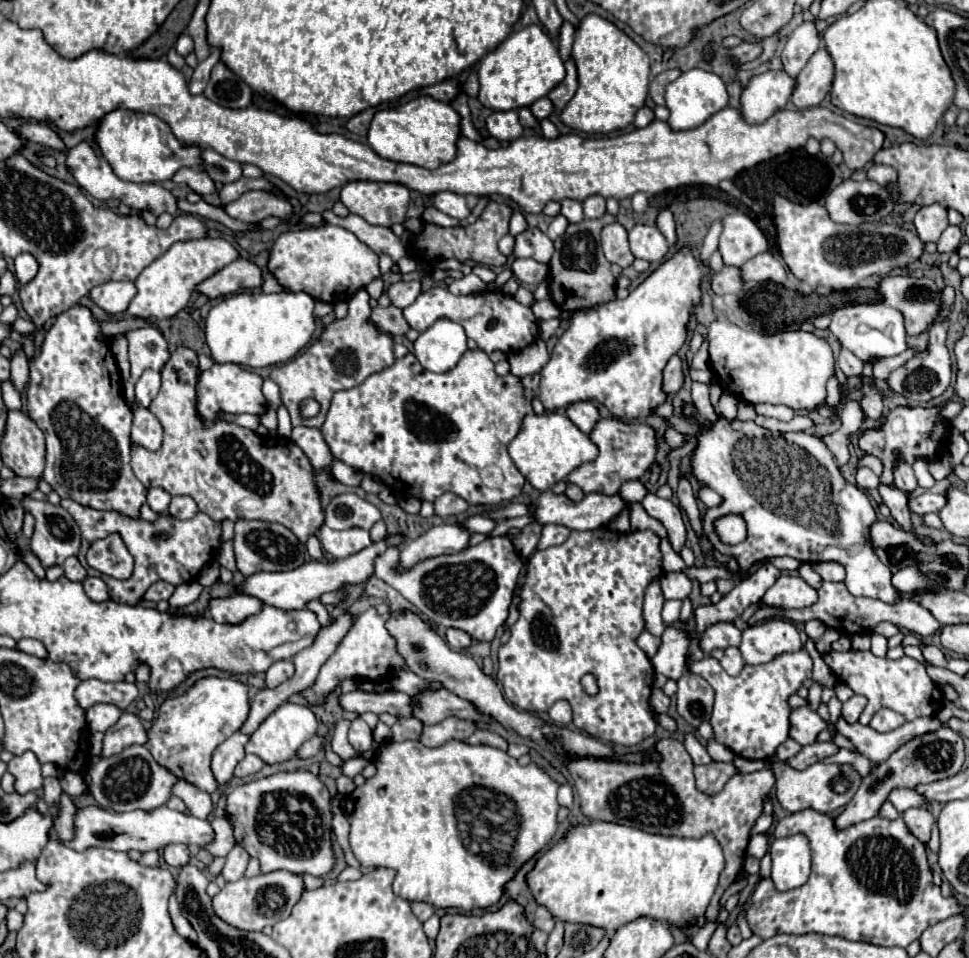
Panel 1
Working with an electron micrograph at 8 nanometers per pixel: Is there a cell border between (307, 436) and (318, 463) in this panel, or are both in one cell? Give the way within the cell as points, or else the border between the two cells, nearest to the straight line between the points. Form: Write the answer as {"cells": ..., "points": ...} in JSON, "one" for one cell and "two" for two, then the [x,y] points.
{"cells":"one","points":[[310,446],[321,452]]}

